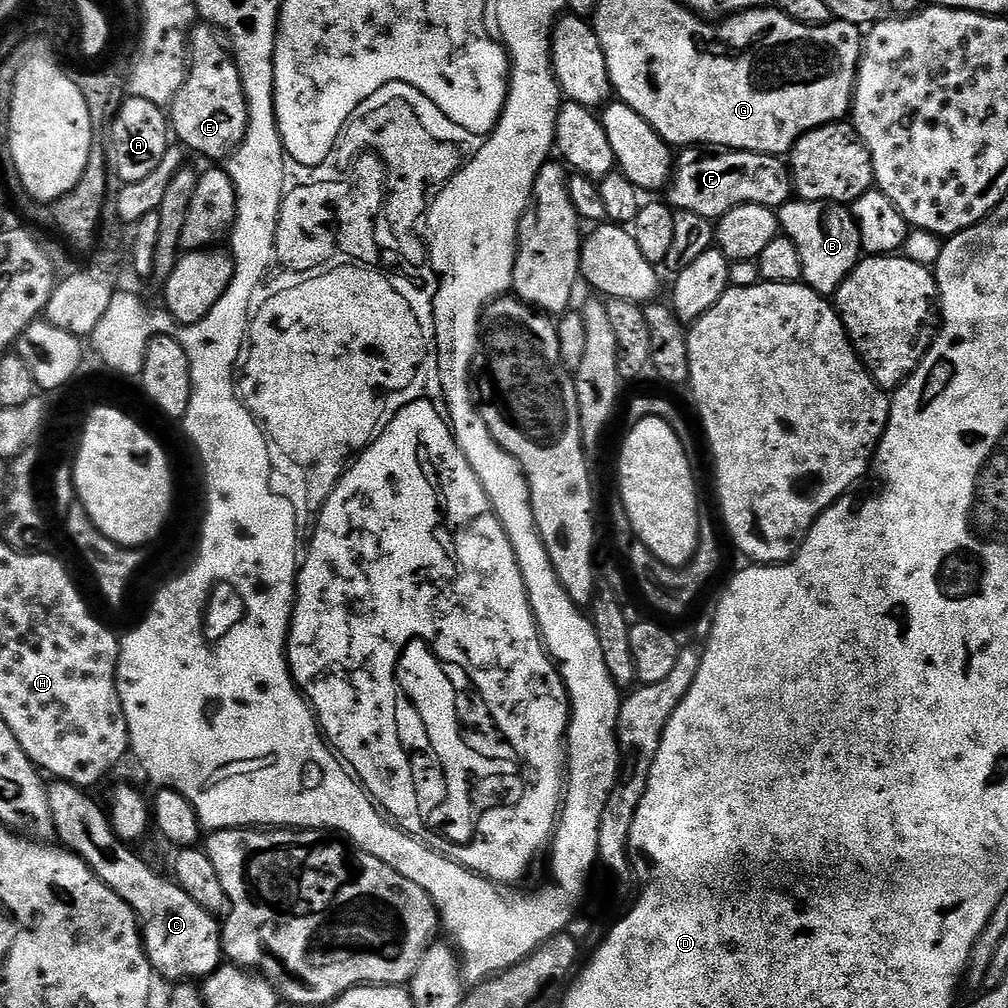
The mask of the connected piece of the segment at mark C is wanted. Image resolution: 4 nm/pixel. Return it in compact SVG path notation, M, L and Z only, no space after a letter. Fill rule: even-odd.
M52 780L47 785L48 805L52 811L52 822L56 827L55 839L67 851L80 856L88 864L88 869L96 875L136 916L136 923L140 926L140 934L144 938L144 949L148 955L148 961L152 963L152 971L157 977L165 976L171 982L200 982L212 975L222 964L222 924L213 913L206 911L194 898L180 889L179 884L168 880L164 876L156 876L136 852L131 852L129 845L117 836L112 829L109 813L103 807L100 808L91 800L89 793L82 788L75 788L64 780Z

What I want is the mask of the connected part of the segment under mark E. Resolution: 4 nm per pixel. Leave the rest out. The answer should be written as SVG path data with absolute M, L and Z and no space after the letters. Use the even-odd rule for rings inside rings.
M207 22L197 23L190 33L188 77L170 105L170 128L175 139L177 136L189 153L197 152L208 162L227 161L244 140L248 129L248 107L238 66L225 41Z

